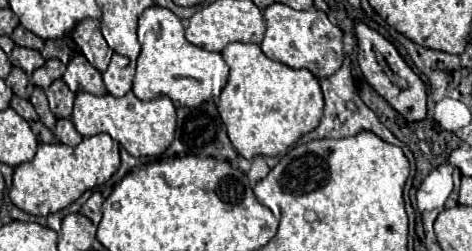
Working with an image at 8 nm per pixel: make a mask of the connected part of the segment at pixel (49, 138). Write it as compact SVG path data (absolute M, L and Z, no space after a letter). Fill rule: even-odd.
M31 122L31 128L35 132L35 136L41 140L41 142L55 142L55 136L49 128L45 128L41 122Z

